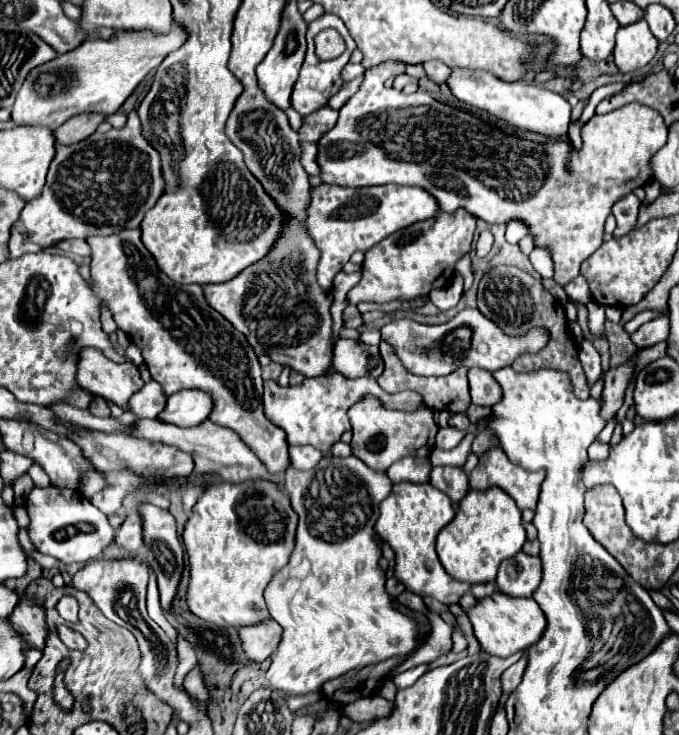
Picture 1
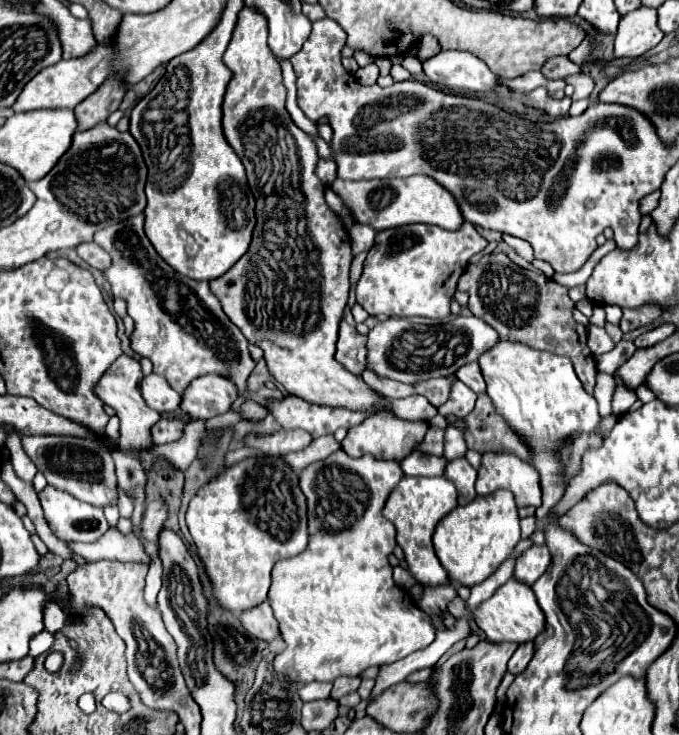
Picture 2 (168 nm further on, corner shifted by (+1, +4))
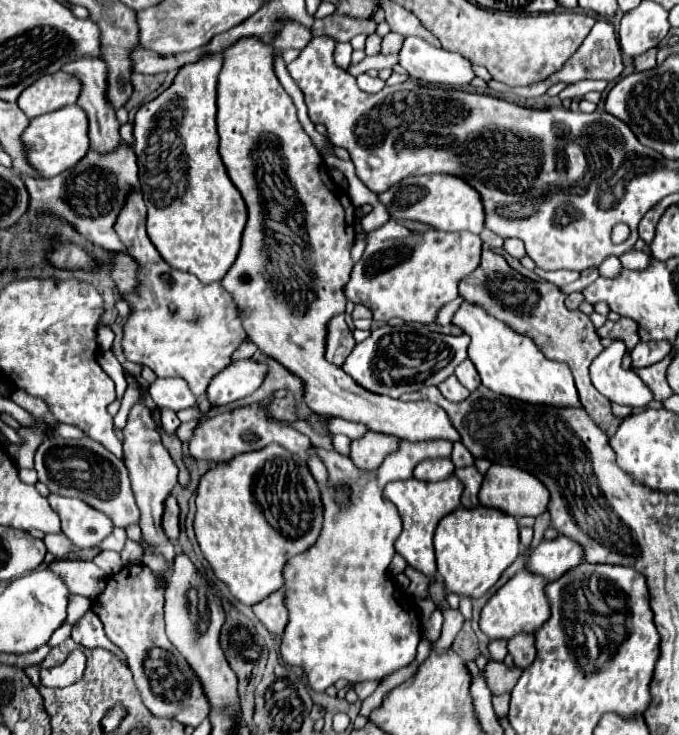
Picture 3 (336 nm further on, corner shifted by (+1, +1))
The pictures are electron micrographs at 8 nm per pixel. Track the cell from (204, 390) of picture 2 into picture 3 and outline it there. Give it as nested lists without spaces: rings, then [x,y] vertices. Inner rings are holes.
[[[253,358],[237,360],[211,380],[207,388],[207,398],[213,406],[231,404],[239,398],[245,398],[263,384],[267,372],[269,366],[263,362],[257,362]]]

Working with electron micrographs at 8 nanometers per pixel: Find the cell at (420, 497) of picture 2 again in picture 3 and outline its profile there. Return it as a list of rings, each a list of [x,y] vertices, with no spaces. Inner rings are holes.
[[[449,476],[447,480],[439,482],[421,482],[417,478],[409,478],[403,482],[391,482],[385,486],[385,498],[393,502],[399,510],[399,516],[403,520],[403,532],[395,540],[395,552],[401,554],[409,566],[423,572],[425,576],[435,576],[435,554],[433,554],[433,532],[437,522],[459,508],[459,498],[463,492],[461,480],[457,476]]]

